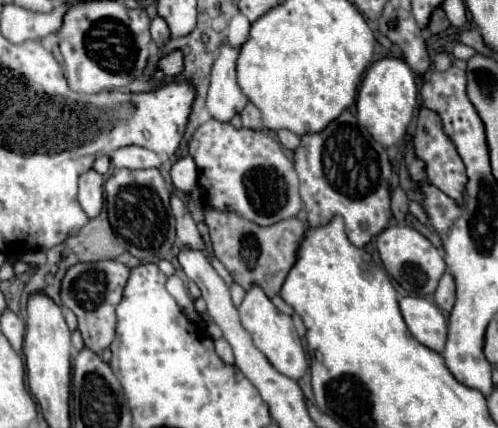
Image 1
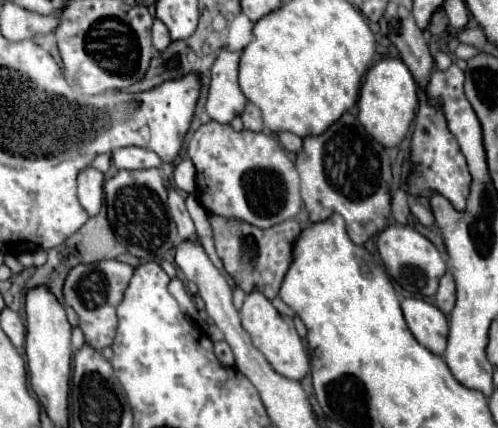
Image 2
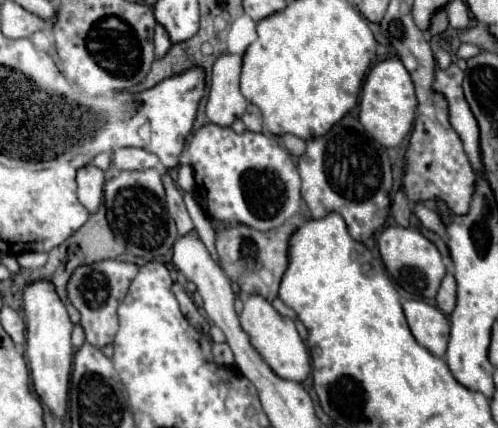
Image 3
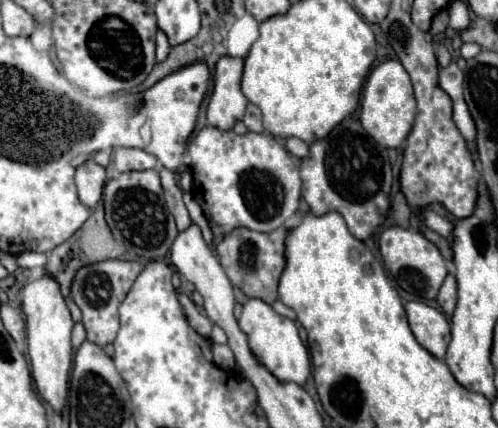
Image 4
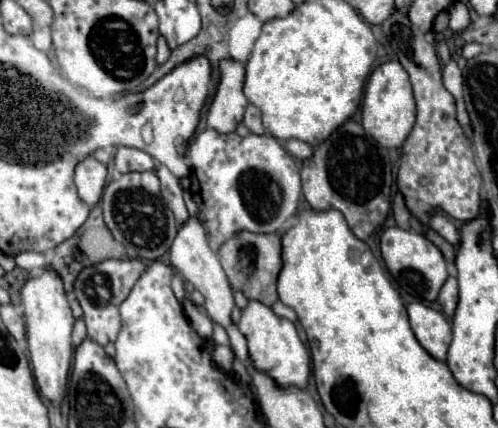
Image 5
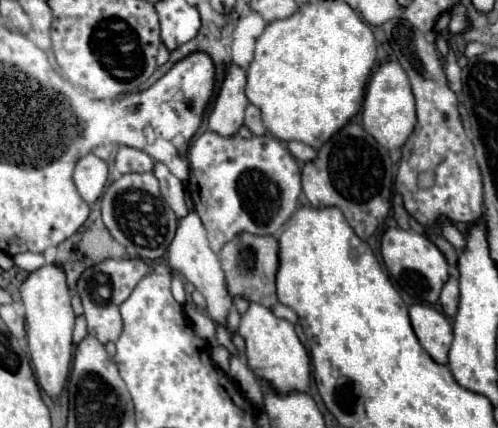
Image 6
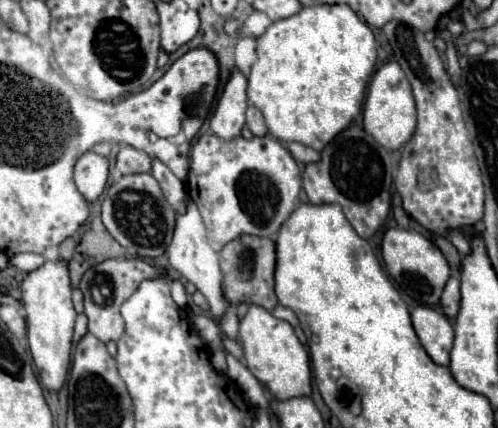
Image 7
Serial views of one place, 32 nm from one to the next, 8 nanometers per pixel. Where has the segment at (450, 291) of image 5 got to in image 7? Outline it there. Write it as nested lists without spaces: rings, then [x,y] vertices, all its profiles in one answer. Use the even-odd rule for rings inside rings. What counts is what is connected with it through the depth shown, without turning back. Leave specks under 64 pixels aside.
[[[450,276],[448,284],[444,286],[440,304],[448,318],[454,318],[458,314],[458,308],[460,308],[460,278],[458,276]]]

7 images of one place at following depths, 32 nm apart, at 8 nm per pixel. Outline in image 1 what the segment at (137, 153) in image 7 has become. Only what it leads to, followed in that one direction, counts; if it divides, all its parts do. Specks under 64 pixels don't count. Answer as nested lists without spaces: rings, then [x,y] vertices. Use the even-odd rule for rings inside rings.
[[[124,146],[118,148],[112,154],[112,162],[116,168],[130,168],[130,170],[138,170],[138,168],[160,168],[160,158],[158,154],[154,154],[148,148],[142,146]]]

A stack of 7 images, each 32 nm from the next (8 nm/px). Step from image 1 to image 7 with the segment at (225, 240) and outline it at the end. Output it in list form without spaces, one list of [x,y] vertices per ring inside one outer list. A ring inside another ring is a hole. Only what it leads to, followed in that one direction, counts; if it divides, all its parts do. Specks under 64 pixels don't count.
[[[238,236],[228,242],[220,252],[220,268],[224,274],[224,294],[232,306],[238,302],[256,302],[266,310],[272,310],[278,300],[274,294],[274,270],[276,270],[276,242],[260,236]]]

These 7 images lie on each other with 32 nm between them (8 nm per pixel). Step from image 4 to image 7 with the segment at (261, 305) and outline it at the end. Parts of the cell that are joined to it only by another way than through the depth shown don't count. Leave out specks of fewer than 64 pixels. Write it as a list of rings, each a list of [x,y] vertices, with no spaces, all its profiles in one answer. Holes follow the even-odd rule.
[[[250,304],[246,316],[240,320],[238,338],[246,352],[246,366],[274,398],[286,400],[310,394],[310,358],[288,322],[274,318],[262,306]]]

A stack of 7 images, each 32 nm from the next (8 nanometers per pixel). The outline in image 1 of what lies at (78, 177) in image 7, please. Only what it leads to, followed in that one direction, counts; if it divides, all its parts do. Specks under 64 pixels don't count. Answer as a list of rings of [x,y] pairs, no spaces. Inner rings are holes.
[[[88,170],[80,176],[80,190],[78,190],[78,202],[88,218],[96,218],[104,204],[104,192],[102,192],[104,176],[100,176],[94,170]]]

